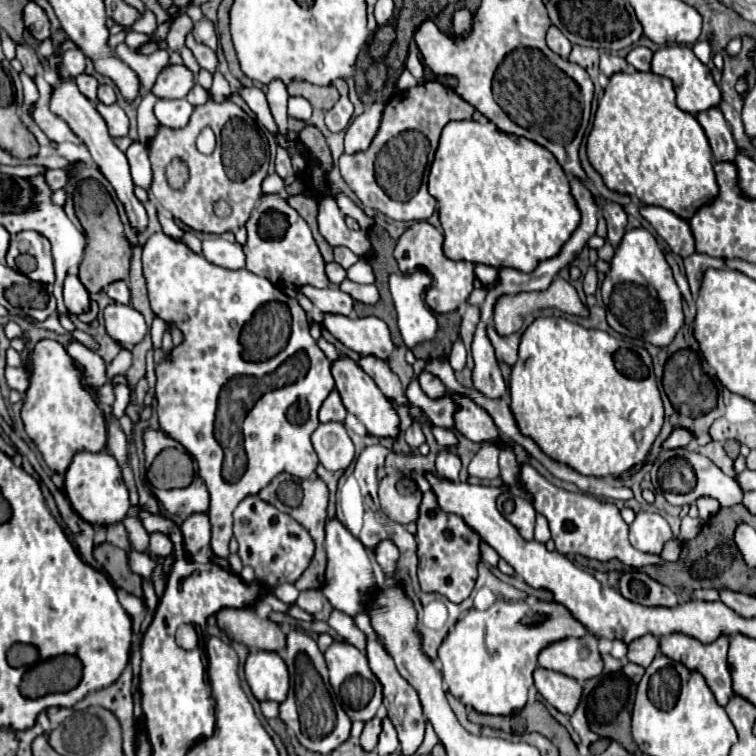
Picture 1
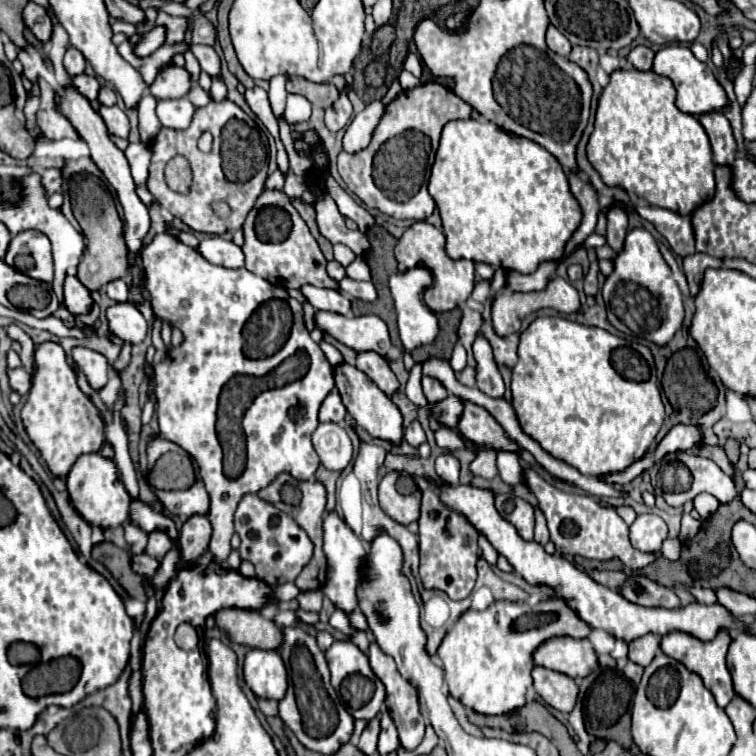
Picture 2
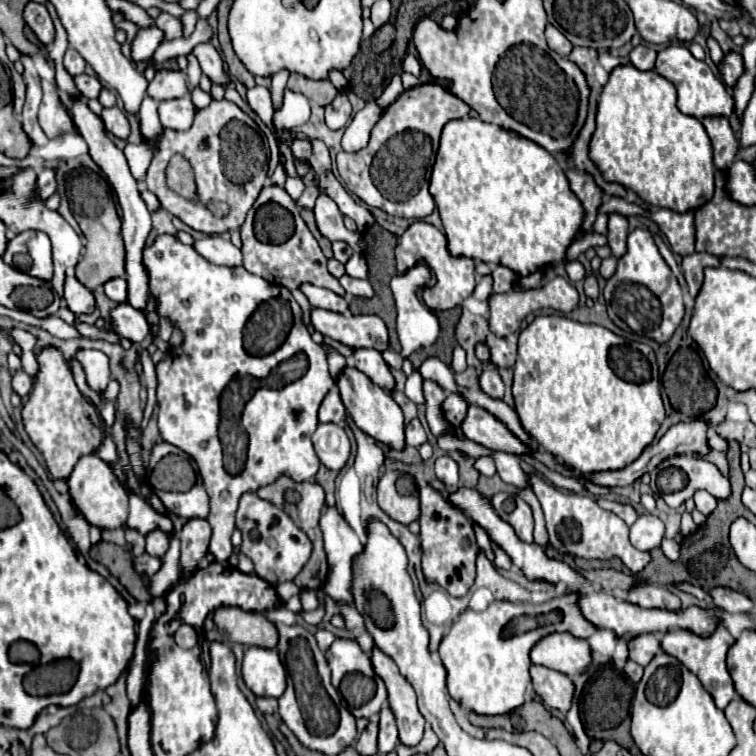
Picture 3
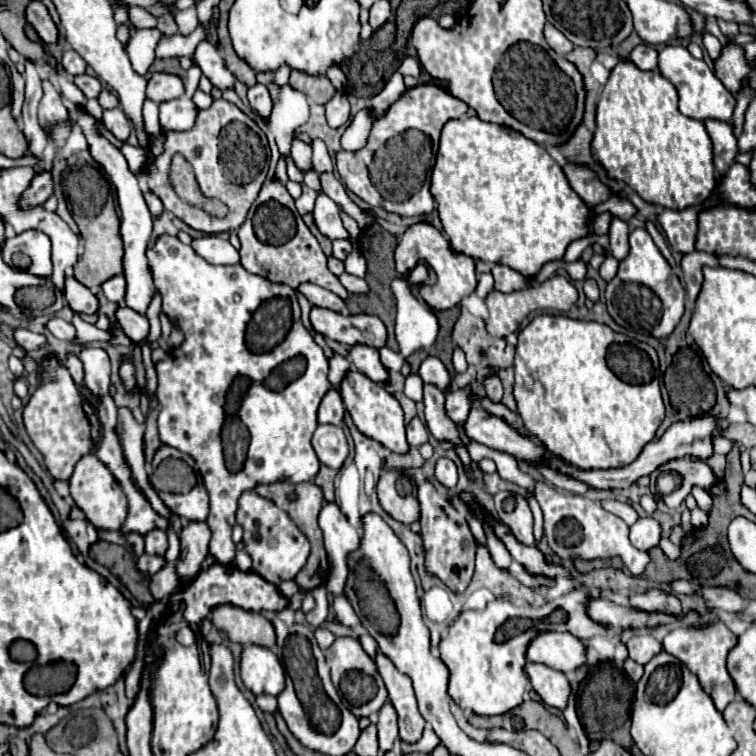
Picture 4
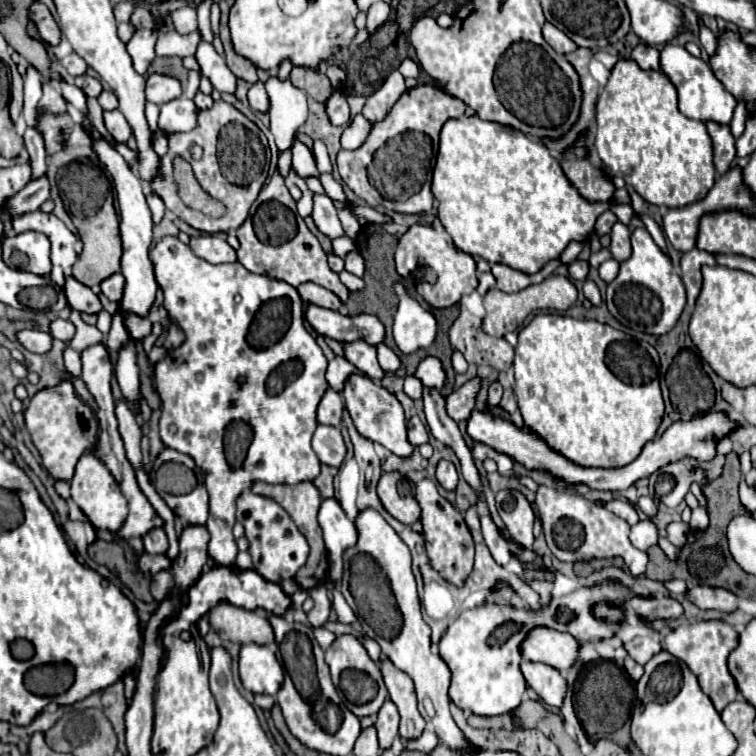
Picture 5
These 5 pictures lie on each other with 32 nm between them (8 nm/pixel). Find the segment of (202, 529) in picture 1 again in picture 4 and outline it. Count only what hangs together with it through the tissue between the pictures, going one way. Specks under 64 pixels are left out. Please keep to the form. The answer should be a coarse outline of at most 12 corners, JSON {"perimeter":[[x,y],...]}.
{"perimeter":[[188,522],[180,532],[176,568],[182,582],[198,574],[208,556],[210,528]]}

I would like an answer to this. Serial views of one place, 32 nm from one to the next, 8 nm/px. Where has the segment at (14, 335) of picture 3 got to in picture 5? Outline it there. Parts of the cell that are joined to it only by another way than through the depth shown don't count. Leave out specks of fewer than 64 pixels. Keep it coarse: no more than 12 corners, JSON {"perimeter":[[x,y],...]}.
{"perimeter":[[20,330],[18,342],[30,352],[48,352],[52,338],[38,330]]}

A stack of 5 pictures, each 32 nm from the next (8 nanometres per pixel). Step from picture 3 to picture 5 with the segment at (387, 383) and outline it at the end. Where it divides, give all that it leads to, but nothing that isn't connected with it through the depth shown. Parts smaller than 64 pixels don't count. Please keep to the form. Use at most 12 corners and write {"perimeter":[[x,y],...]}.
{"perimeter":[[362,340],[346,344],[344,356],[372,380],[386,372],[376,348]]}

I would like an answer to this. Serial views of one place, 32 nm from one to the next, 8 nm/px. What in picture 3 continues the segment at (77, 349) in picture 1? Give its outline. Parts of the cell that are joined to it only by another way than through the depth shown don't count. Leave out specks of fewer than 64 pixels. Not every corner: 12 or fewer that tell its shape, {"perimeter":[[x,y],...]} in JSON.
{"perimeter":[[78,350],[74,358],[92,390],[102,392],[110,380],[108,356]]}

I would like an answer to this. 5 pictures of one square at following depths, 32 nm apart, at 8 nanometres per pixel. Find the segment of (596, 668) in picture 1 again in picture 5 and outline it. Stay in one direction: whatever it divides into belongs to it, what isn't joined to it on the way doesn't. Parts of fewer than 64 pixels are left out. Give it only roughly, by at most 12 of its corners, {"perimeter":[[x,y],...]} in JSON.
{"perimeter":[[536,628],[522,658],[560,672],[580,662],[572,634]]}

